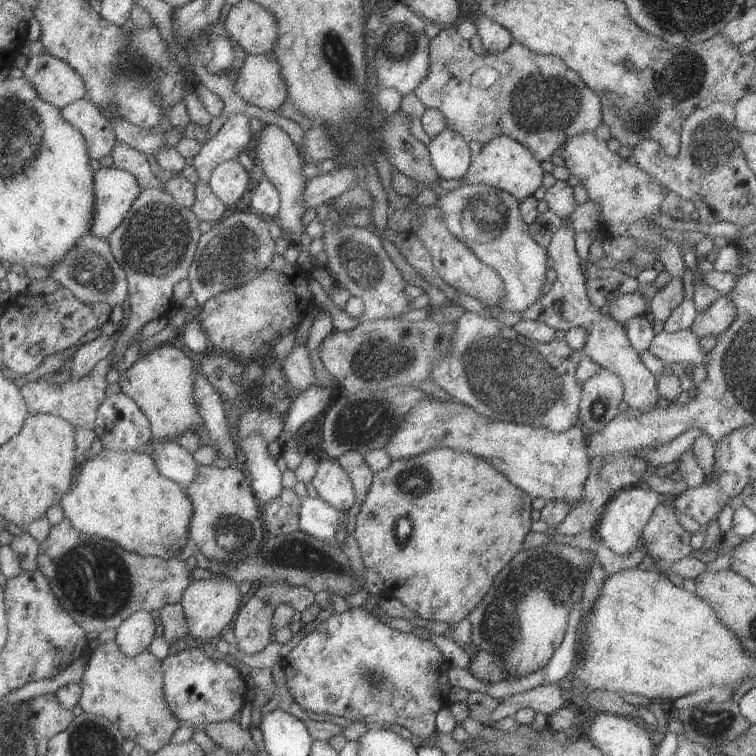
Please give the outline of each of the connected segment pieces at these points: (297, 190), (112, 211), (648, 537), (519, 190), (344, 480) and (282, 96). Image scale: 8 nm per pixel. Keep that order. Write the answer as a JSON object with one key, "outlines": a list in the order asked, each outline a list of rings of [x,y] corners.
{"outlines":[[[[272,124],[265,125],[266,127],[255,135],[252,157],[258,158],[265,178],[270,180],[280,193],[281,207],[275,218],[276,222],[285,231],[285,234],[293,239],[294,243],[300,243],[302,232],[306,228],[302,222],[302,216],[306,212],[304,188],[308,182],[302,172],[302,156],[300,156],[299,148],[284,129]]],[[[112,166],[94,171],[92,178],[97,202],[90,235],[107,239],[122,224],[122,219],[143,190],[130,172]]],[[[660,503],[652,511],[650,520],[646,523],[642,534],[642,549],[654,559],[666,559],[667,561],[677,561],[686,556],[696,554],[690,546],[691,533],[678,522],[674,509]]],[[[502,135],[493,137],[490,142],[483,146],[479,154],[472,156],[470,168],[464,176],[464,185],[482,183],[508,192],[514,198],[523,201],[525,198],[533,196],[534,192],[542,186],[544,173],[542,163],[532,156],[526,145],[522,146],[520,142],[516,142],[513,138]]],[[[337,459],[320,462],[311,483],[319,497],[330,506],[338,508],[339,511],[354,511],[356,494],[353,482]]],[[[274,53],[247,55],[234,85],[234,91],[248,104],[277,111],[288,96],[287,82],[280,76]]]]}

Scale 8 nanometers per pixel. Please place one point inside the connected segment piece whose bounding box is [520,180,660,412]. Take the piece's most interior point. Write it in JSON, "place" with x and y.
{"place":[566,305]}

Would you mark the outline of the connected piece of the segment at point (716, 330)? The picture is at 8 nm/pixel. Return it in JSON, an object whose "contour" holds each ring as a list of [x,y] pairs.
{"contour":[[[721,295],[704,312],[697,313],[691,329],[699,339],[703,336],[717,337],[730,328],[736,317],[736,306],[732,300],[728,295]]]}

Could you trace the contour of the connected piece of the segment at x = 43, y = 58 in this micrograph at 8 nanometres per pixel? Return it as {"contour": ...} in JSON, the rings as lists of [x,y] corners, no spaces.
{"contour":[[[42,52],[29,57],[28,64],[22,72],[26,80],[38,91],[40,98],[56,108],[61,109],[86,96],[86,85],[78,71],[74,70],[67,62],[49,53]]]}

